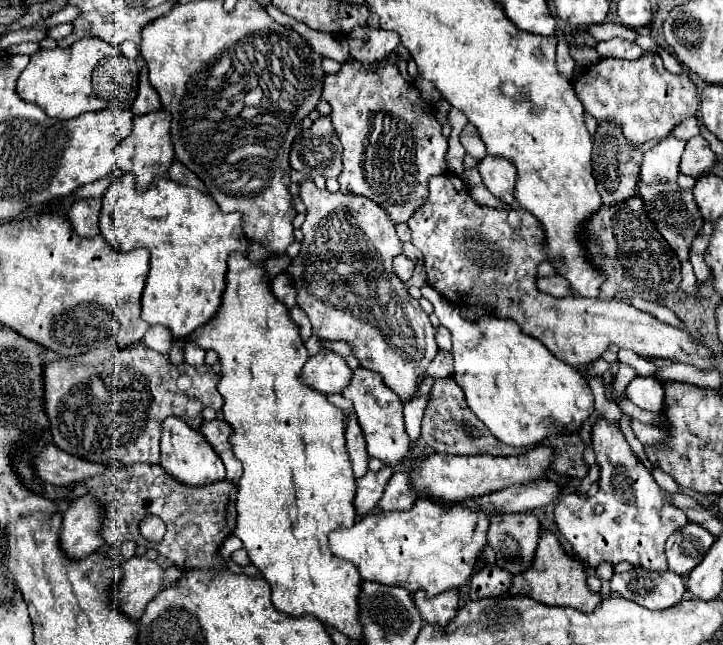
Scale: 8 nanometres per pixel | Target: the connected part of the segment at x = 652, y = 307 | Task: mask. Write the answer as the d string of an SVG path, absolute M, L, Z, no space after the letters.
M640 296L626 298L626 302L632 304L632 306L636 306L636 308L640 308L640 310L646 310L646 312L654 314L661 322L682 328L680 318L674 312L671 312L668 308L664 308L664 306L660 306L660 304L656 304L656 302L648 302L648 300L640 298Z

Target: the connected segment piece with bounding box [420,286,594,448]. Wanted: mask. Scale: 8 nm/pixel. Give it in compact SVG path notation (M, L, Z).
M422 286L422 296L434 304L434 314L440 324L446 326L452 334L452 356L454 356L454 380L462 386L470 410L490 428L490 432L508 446L530 446L540 442L550 434L570 434L576 432L582 422L594 412L594 394L580 374L578 368L558 360L540 340L524 334L518 324L510 318L482 316L476 322L468 322L458 314L458 304L438 296L430 286Z

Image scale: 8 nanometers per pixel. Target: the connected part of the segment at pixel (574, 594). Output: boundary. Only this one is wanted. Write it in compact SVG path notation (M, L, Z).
M542 532L538 550L536 550L536 558L534 558L534 568L530 568L530 572L522 572L522 576L514 576L510 594L512 596L530 596L530 598L534 598L542 604L550 604L550 606L570 606L570 608L576 608L586 614L594 612L594 608L598 608L602 604L600 594L590 592L586 586L584 566L562 550L558 538L552 532Z

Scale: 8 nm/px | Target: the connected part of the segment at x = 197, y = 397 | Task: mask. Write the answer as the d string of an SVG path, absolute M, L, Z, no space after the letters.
M144 348L120 350L120 354L100 366L80 366L70 360L50 362L44 368L44 410L50 422L54 444L78 458L96 464L136 464L160 460L160 428L168 416L188 418L188 408L222 408L224 400L216 390L220 376L210 366L190 368L190 364L168 364L168 358Z

